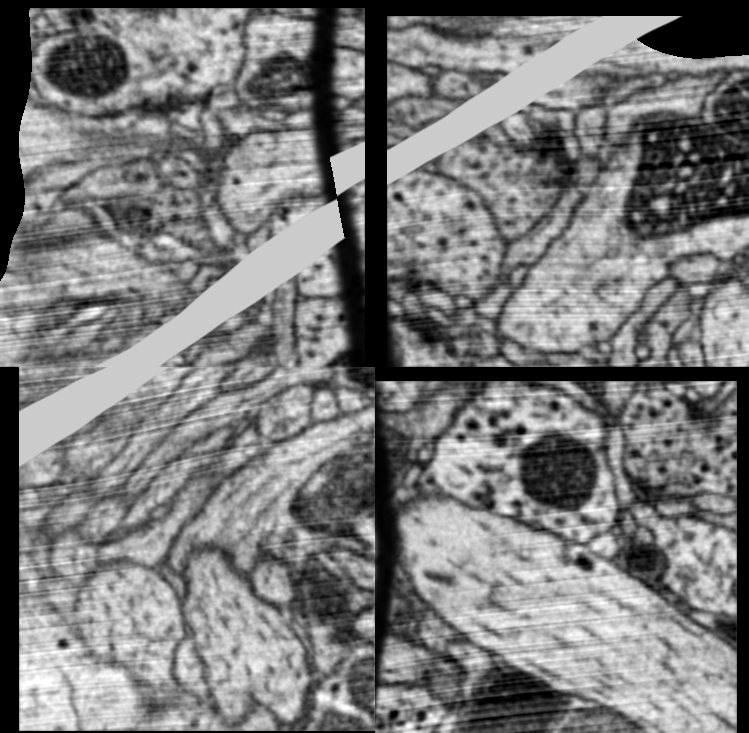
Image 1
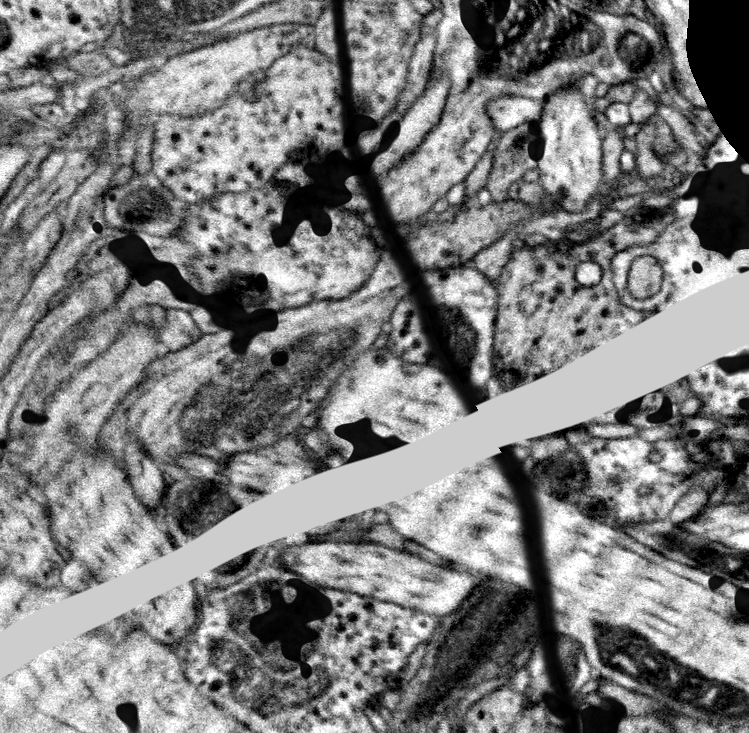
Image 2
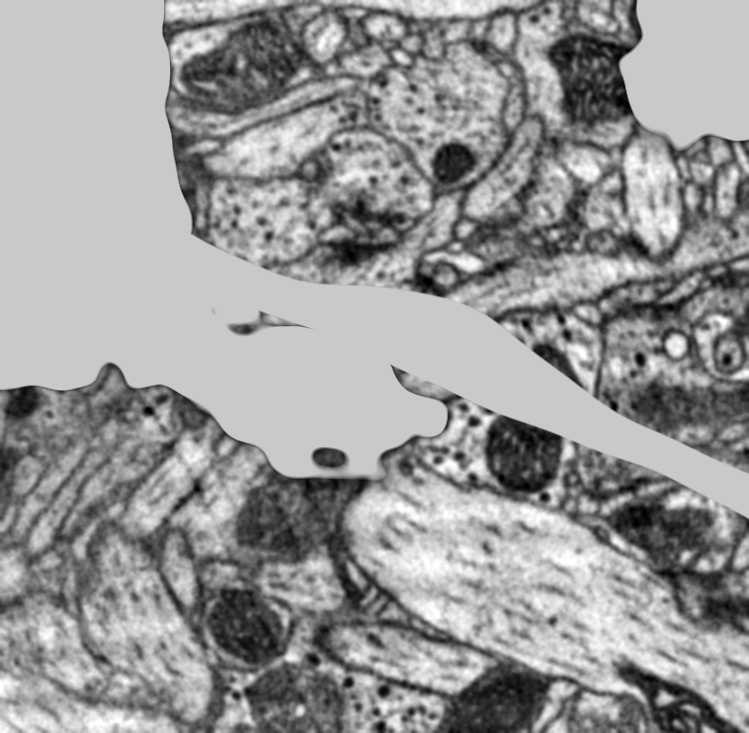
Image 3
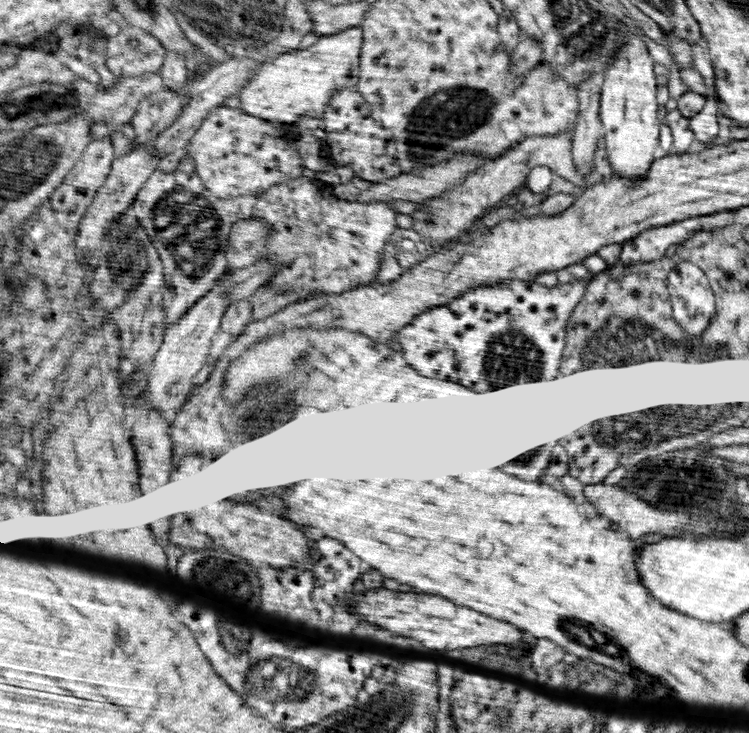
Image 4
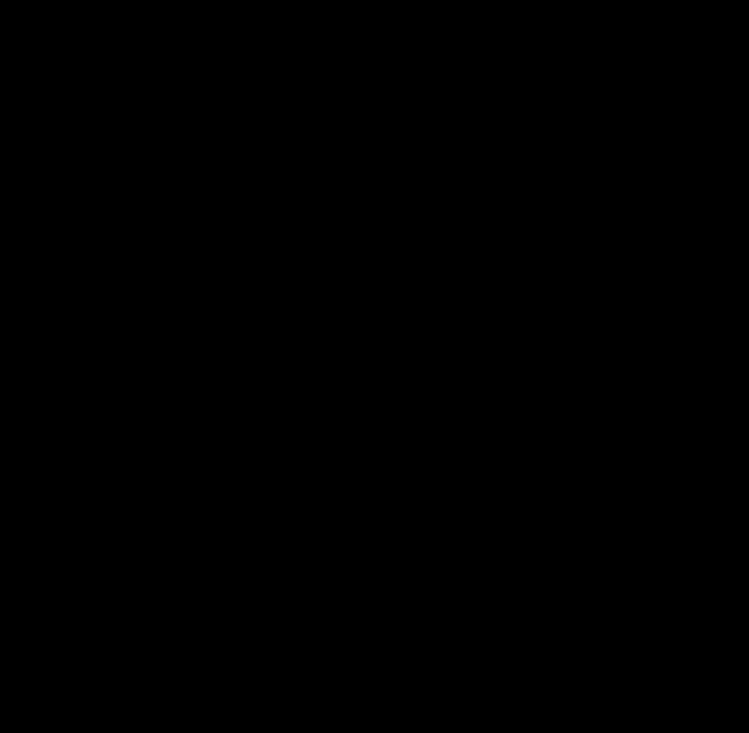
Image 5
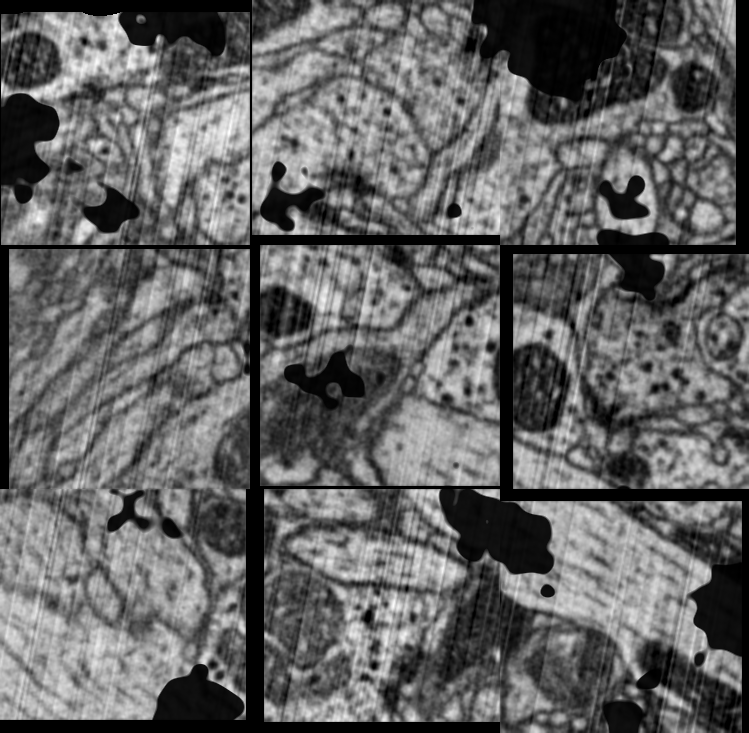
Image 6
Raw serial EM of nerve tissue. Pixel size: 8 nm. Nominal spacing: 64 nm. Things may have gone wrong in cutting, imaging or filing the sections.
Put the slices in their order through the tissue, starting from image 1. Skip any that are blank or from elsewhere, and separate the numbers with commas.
1, 6, 2, 3, 4

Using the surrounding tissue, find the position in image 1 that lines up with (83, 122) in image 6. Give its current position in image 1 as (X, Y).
(151, 136)

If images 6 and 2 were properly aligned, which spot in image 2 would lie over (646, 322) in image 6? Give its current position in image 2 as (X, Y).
(561, 267)

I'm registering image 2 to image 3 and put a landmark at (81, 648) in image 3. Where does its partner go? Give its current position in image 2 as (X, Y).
(39, 528)

